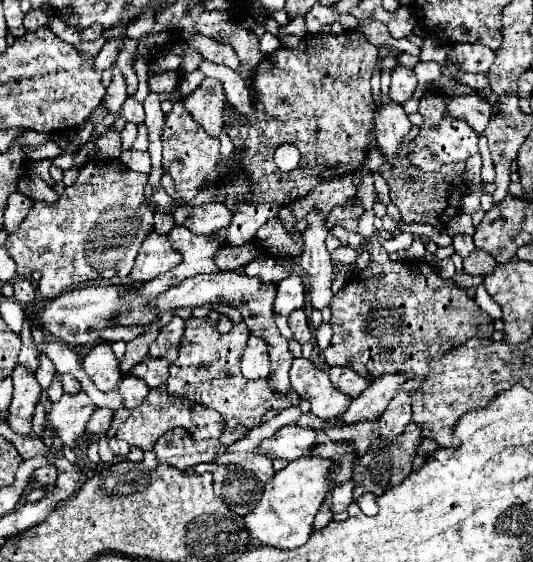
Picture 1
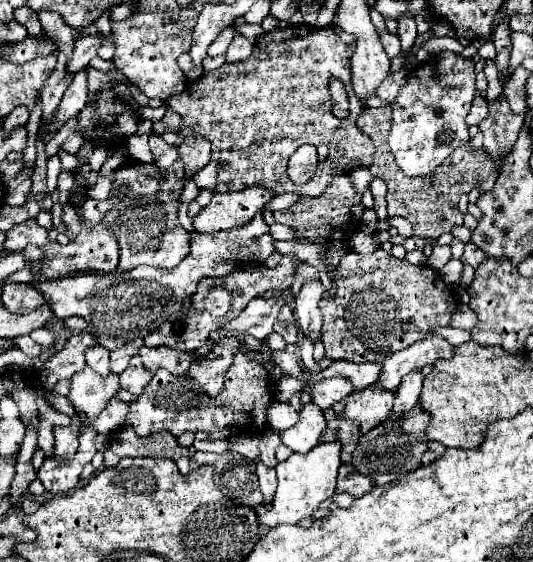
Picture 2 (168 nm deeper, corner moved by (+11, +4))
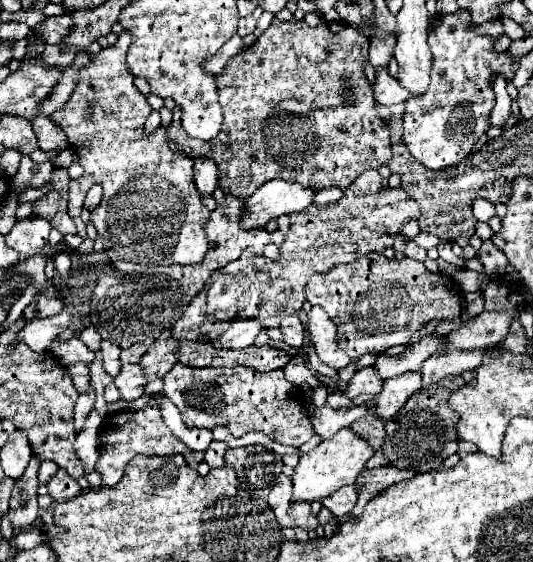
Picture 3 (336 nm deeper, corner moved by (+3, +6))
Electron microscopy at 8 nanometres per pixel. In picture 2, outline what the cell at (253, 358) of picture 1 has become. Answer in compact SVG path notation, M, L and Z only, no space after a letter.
M240 351L228 369L224 391L216 399L208 399L196 387L196 383L188 381L184 375L172 375L168 371L156 371L152 381L144 387L142 395L128 403L128 413L122 427L132 427L138 437L148 437L156 431L170 431L174 437L180 437L186 431L198 433L214 433L224 427L236 427L246 433L262 433L266 429L266 409L272 401L272 389L264 387L264 367L248 355L248 351Z

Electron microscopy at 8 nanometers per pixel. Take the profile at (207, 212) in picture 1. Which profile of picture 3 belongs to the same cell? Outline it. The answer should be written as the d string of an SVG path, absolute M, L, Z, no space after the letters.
M272 179L264 183L248 201L244 213L244 227L264 227L270 219L278 219L280 215L300 213L312 205L314 193L318 189L304 187L300 183L288 183L284 179Z

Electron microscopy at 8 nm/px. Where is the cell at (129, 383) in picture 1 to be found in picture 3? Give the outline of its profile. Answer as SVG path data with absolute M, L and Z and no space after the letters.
M164 331L148 349L148 353L142 357L140 365L144 365L144 373L148 373L148 379L162 377L168 373L176 363L176 349L180 347L180 341L172 337L172 331Z

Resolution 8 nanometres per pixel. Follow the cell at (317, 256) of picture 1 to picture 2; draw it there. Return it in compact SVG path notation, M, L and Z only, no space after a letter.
M310 279L302 285L300 293L294 299L294 315L298 321L298 327L316 341L320 337L322 327L322 313L318 303L324 297L324 285L318 279Z

